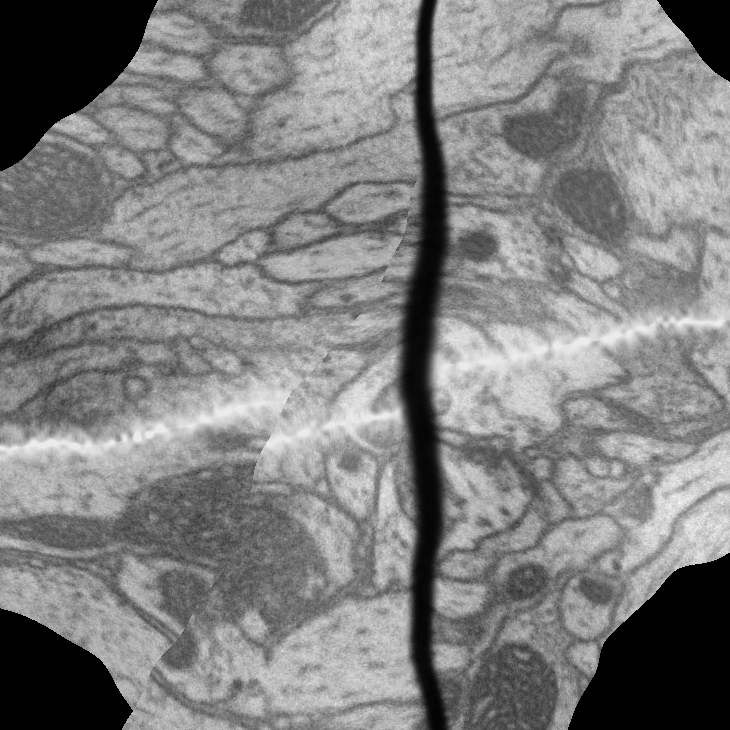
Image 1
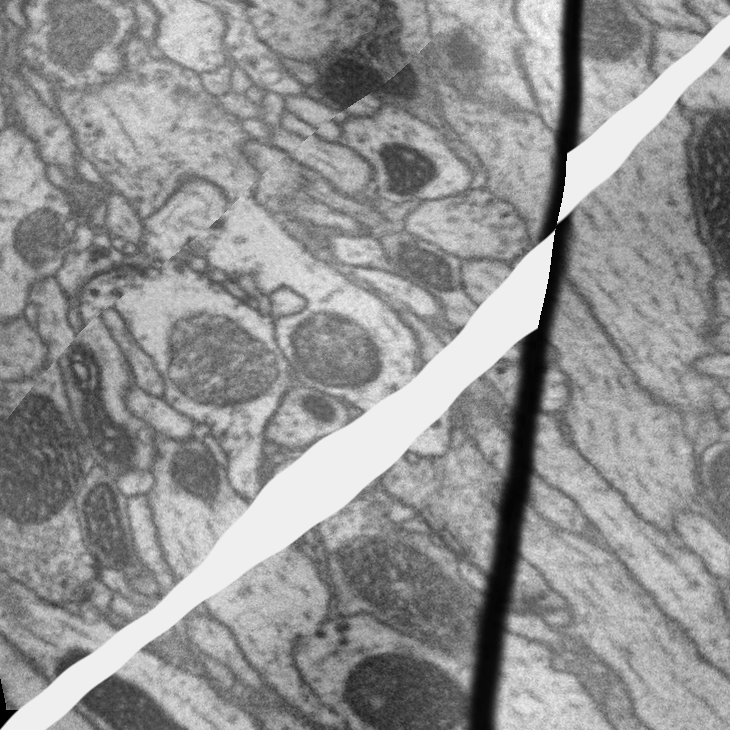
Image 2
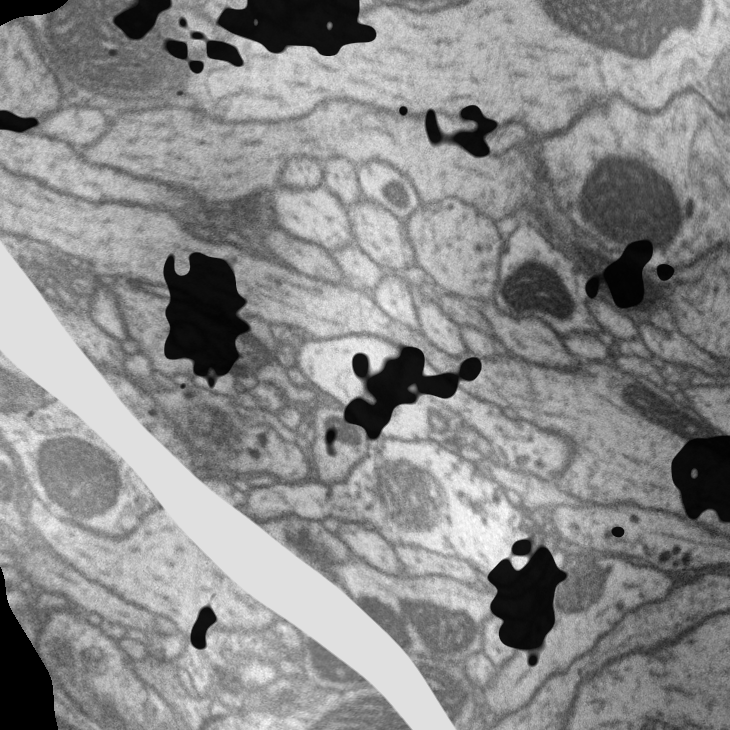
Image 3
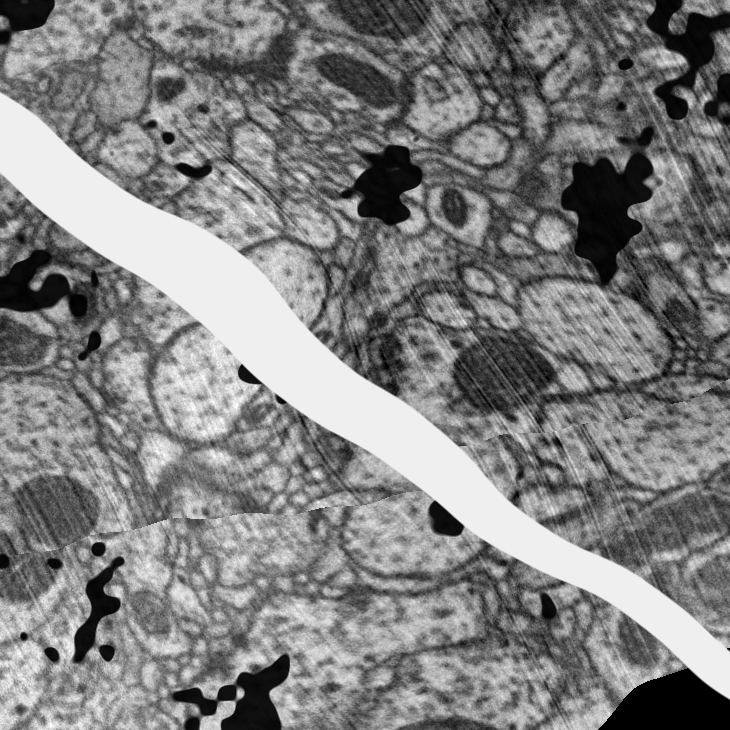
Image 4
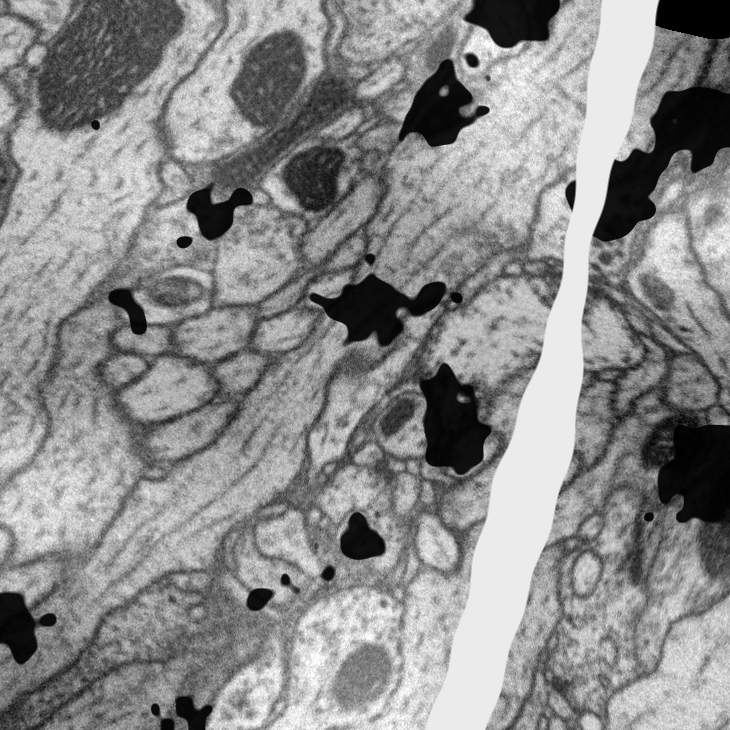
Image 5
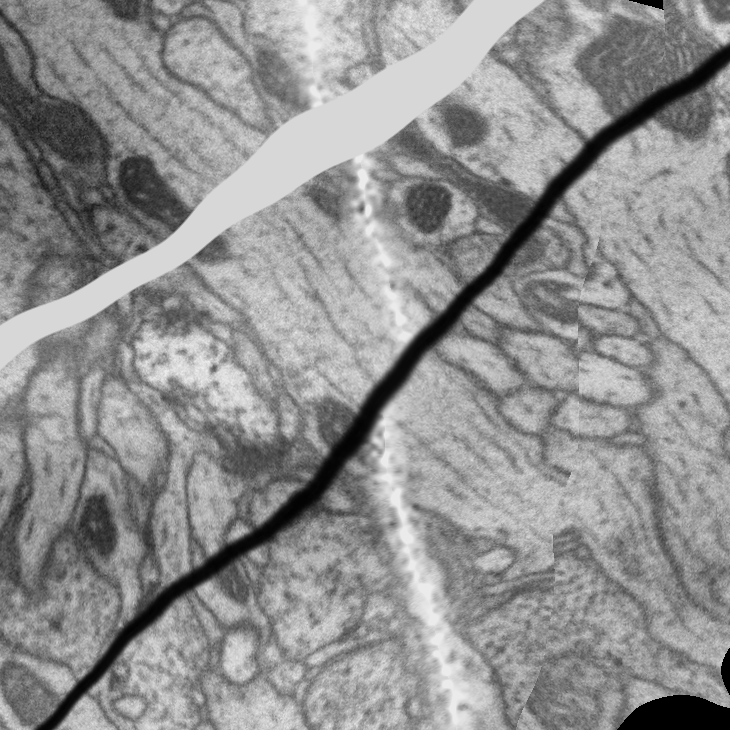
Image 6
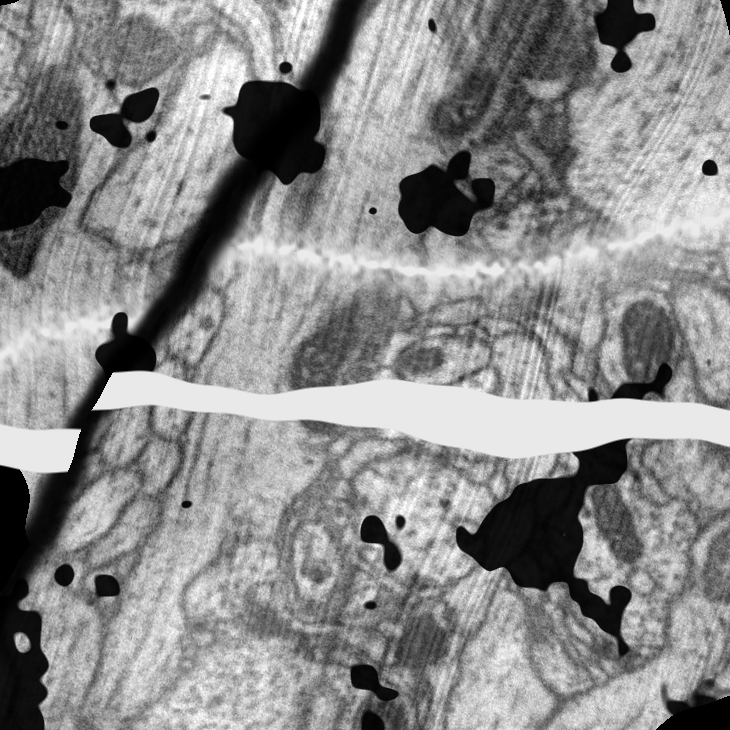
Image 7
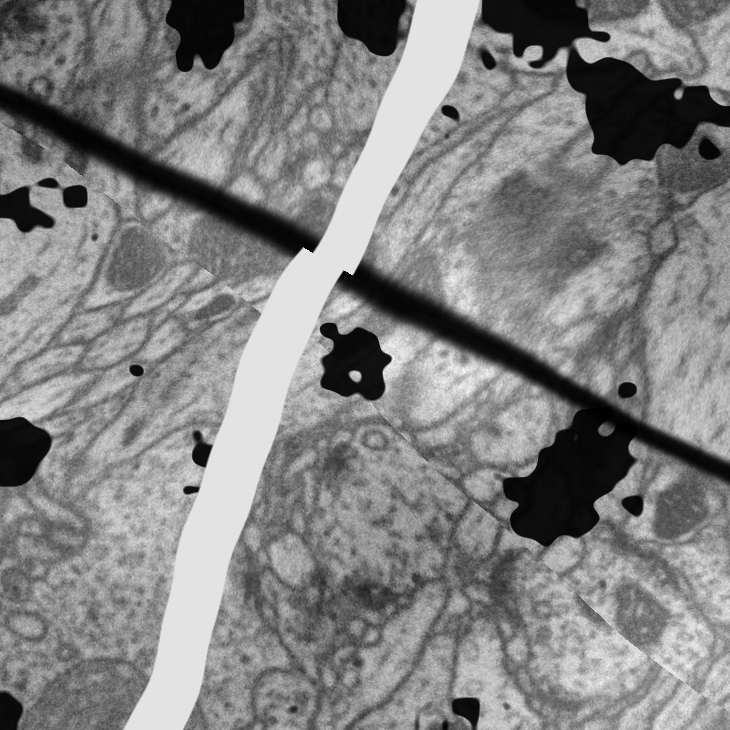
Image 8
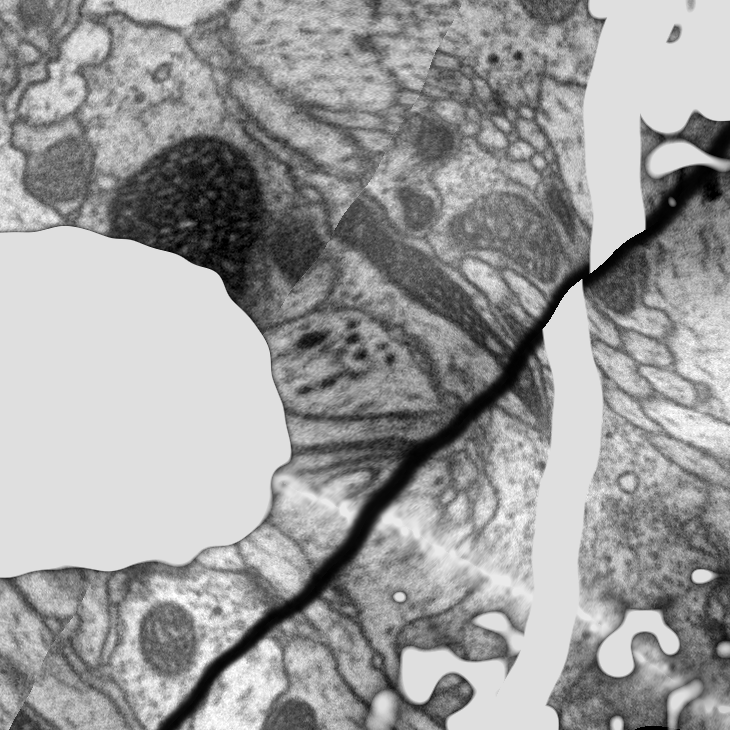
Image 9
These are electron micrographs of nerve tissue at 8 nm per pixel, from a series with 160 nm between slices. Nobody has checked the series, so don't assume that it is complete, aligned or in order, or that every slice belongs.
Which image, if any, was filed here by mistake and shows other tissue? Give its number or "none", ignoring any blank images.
4

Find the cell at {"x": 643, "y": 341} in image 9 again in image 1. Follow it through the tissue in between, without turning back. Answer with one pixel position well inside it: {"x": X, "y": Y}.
{"x": 297, "y": 231}

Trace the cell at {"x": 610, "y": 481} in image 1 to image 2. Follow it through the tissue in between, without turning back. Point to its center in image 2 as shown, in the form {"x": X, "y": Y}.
{"x": 79, "y": 267}

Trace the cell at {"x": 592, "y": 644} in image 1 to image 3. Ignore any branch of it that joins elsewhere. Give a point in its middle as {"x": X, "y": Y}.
{"x": 478, "y": 669}

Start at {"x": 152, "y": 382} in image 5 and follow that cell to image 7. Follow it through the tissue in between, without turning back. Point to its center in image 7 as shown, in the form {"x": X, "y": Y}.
{"x": 98, "y": 509}

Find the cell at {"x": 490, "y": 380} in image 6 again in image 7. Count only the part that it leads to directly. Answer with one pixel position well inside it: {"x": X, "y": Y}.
{"x": 171, "y": 414}

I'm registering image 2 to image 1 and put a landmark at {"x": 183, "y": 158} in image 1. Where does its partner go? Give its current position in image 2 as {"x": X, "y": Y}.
{"x": 676, "y": 375}

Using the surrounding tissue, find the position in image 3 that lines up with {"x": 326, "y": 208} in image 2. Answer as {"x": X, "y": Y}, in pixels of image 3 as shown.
{"x": 514, "y": 375}

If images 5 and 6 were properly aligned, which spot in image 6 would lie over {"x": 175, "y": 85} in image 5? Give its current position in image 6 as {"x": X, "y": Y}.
{"x": 571, "y": 129}

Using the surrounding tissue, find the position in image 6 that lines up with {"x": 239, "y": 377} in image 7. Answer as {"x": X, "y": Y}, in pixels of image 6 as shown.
{"x": 438, "y": 404}

